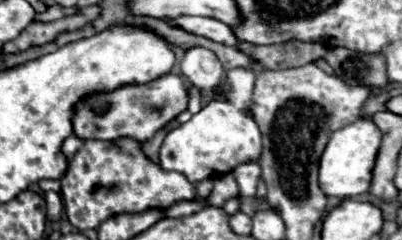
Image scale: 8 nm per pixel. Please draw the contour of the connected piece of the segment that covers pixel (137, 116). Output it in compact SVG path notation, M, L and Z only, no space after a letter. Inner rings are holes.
M169 73L147 85L127 85L127 89L115 89L115 93L97 93L85 97L75 107L73 131L83 139L113 141L115 137L135 137L137 141L151 139L161 127L165 127L179 113L187 111L189 89L179 75Z

